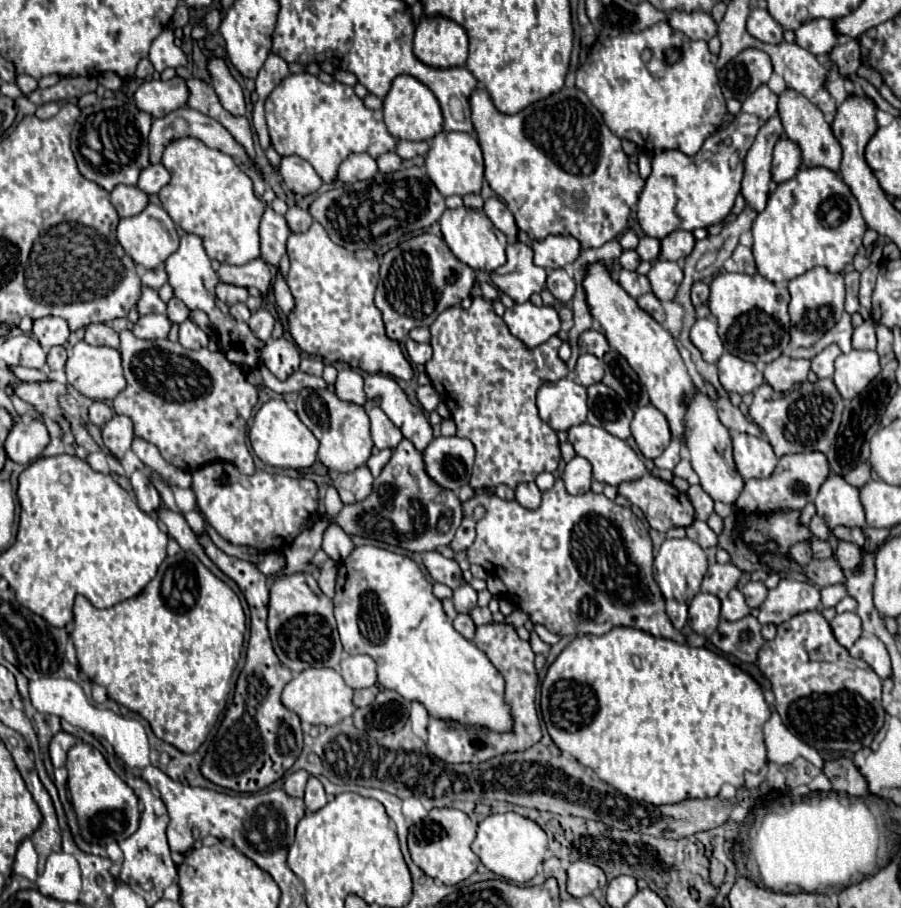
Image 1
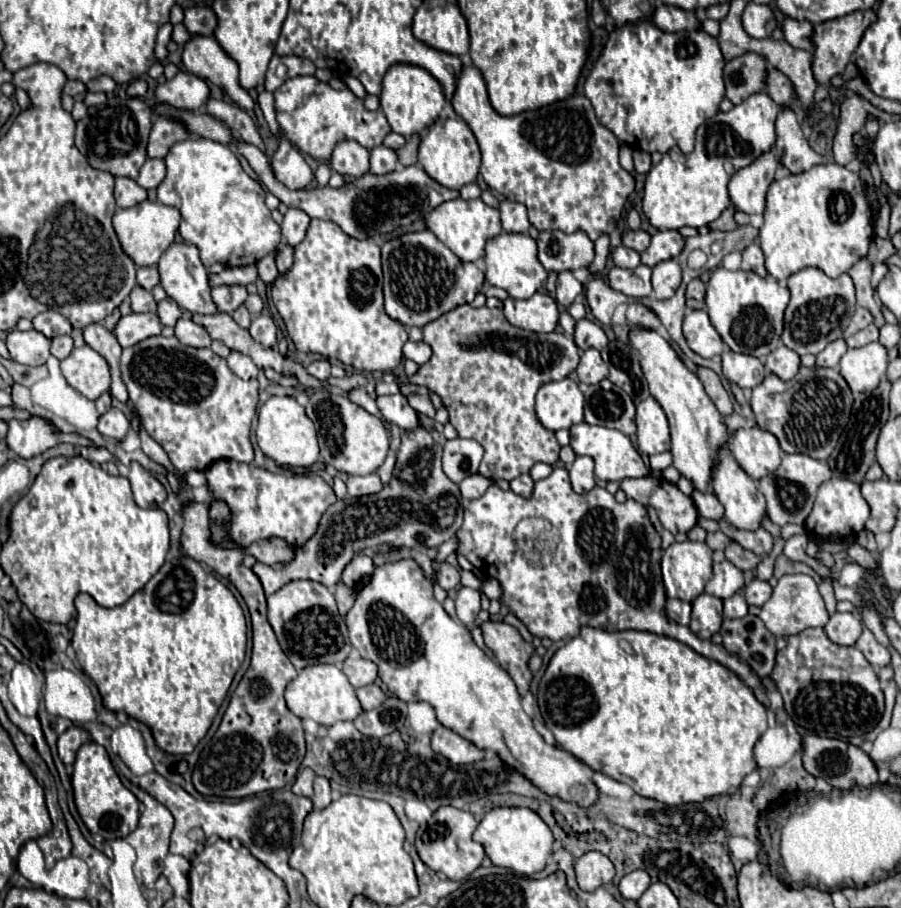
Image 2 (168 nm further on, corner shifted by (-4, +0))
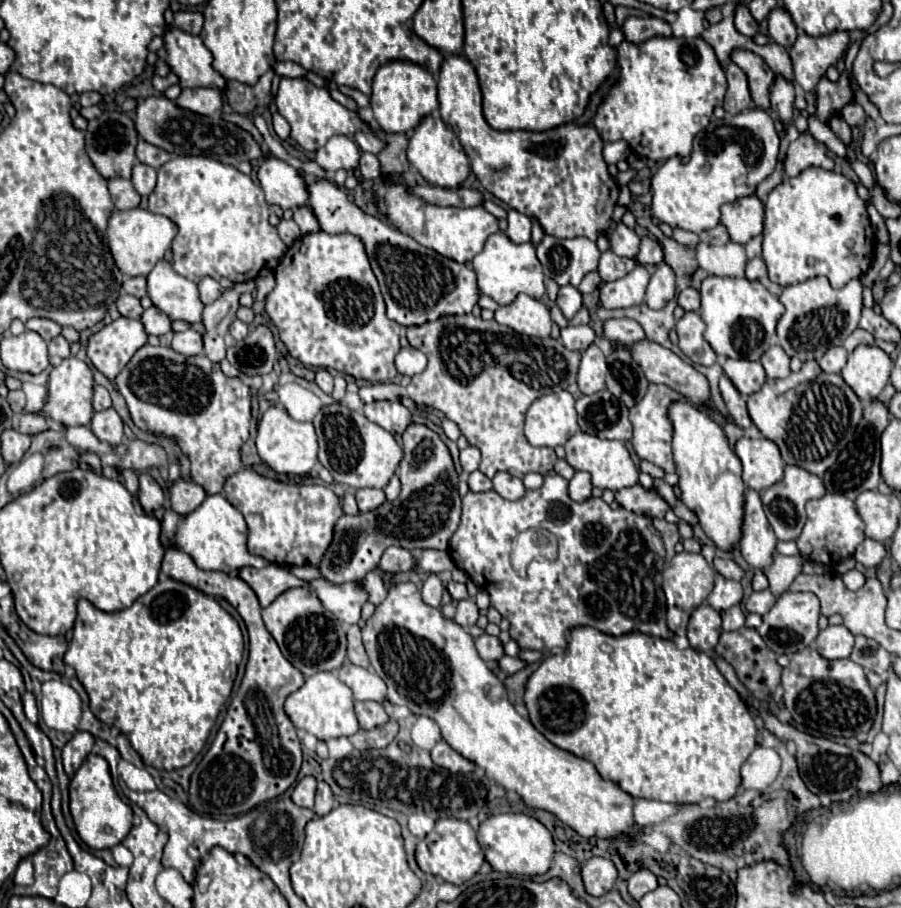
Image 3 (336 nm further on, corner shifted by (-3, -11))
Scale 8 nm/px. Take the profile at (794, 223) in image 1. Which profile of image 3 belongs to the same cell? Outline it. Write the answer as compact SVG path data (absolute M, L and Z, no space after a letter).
M806 168L794 178L784 178L770 190L764 204L764 242L762 258L768 266L768 276L780 286L800 284L814 276L826 276L832 288L842 288L848 280L860 278L874 258L874 230L866 204L858 196L856 184L842 174L824 168Z

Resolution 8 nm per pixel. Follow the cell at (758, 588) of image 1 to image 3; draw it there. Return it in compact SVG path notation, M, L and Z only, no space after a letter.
M770 590L752 592L752 596L746 602L746 610L748 612L756 612L756 614L766 614L776 600L778 600L778 596L774 596Z

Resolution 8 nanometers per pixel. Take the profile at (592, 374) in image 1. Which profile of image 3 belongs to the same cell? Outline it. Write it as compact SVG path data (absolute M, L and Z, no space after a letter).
M592 344L584 354L578 370L578 388L582 394L596 394L604 388L606 380L606 358L596 344Z

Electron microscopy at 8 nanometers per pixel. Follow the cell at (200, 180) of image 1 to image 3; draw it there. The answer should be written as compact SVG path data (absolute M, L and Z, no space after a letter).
M174 156L162 164L158 168L156 188L148 196L148 210L170 218L178 226L178 234L172 240L172 270L192 282L198 282L204 276L214 280L230 278L232 282L254 280L268 260L278 260L286 252L286 244L268 222L268 204L262 188L234 166L206 156Z

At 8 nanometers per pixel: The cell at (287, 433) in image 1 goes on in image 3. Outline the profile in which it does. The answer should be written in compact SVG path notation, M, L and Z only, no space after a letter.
M270 406L258 422L256 448L258 448L260 458L278 474L304 476L318 462L318 442L316 442L314 426L310 422L292 420L288 416L288 412L284 412L282 408L276 408L276 406Z

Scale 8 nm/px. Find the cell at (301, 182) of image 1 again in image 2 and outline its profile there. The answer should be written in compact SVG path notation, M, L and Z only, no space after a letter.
M280 129L281 145L271 157L271 167L275 177L289 189L305 189L313 181L313 169L305 157L289 143Z

